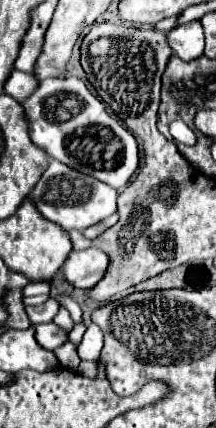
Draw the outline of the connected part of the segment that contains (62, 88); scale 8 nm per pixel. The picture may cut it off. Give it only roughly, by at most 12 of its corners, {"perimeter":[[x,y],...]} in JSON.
{"perimeter":[[79,78],[23,102],[31,142],[117,190],[137,140]]}

